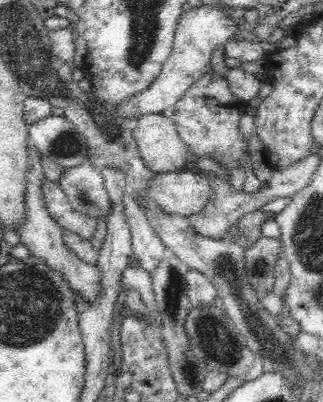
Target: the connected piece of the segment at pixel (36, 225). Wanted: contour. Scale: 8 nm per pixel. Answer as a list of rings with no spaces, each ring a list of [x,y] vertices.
[[[28,140],[28,169],[26,172],[26,222],[16,230],[19,242],[25,244],[30,250],[30,256],[36,256],[43,260],[49,267],[62,273],[70,288],[80,293],[86,307],[92,306],[92,301],[97,297],[100,288],[100,271],[95,264],[86,263],[64,245],[62,241],[63,228],[48,214],[45,202],[41,195],[42,181],[46,180],[41,164],[41,152]]]

